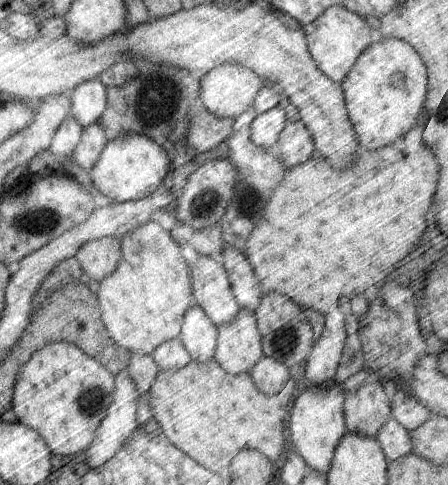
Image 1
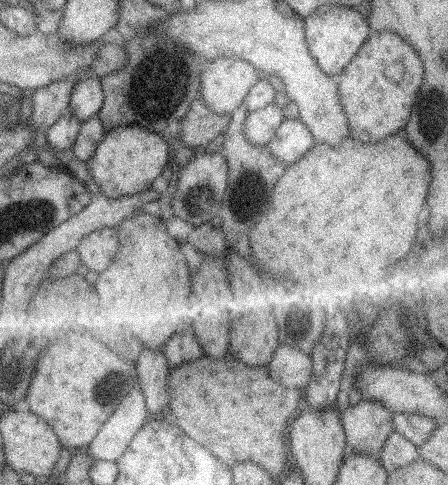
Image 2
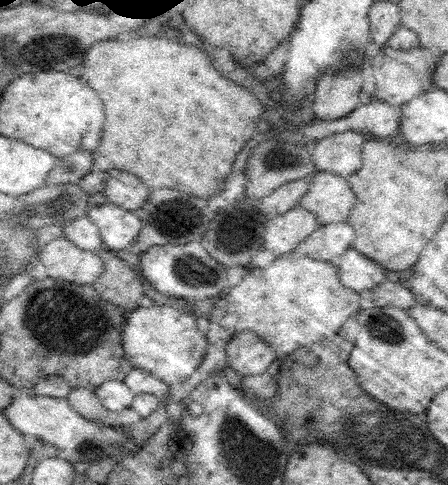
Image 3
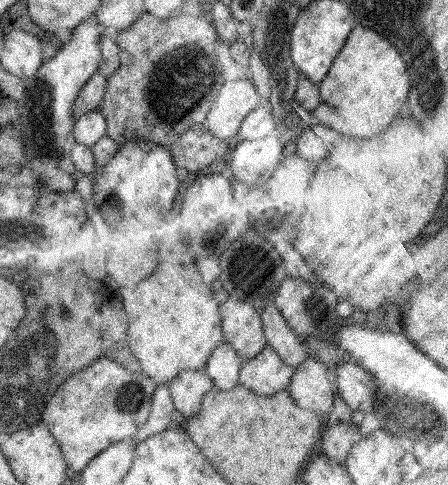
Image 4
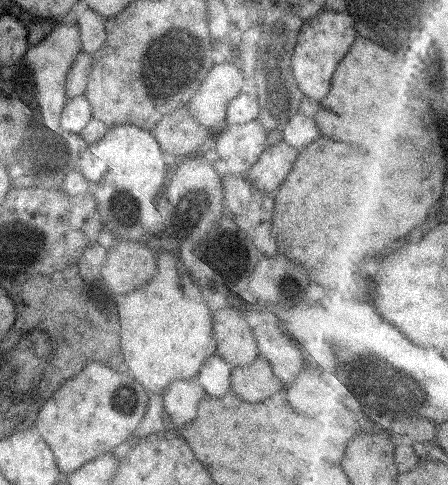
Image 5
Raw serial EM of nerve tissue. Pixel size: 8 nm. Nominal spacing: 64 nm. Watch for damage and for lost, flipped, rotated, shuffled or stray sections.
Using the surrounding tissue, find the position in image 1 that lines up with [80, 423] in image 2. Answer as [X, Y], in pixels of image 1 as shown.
[66, 434]

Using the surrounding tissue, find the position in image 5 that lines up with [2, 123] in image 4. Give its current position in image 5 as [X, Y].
[10, 123]

